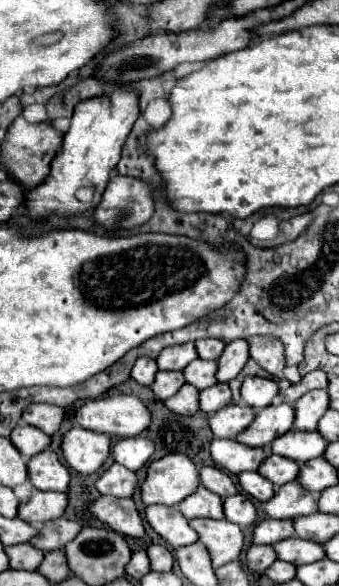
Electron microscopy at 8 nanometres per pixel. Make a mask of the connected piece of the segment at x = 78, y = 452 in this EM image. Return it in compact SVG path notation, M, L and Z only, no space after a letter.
M74 426L64 434L62 452L70 468L80 474L96 474L108 460L112 440L108 434L92 432L82 426Z

